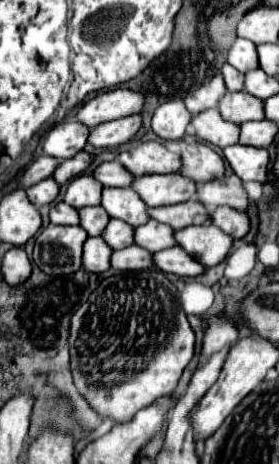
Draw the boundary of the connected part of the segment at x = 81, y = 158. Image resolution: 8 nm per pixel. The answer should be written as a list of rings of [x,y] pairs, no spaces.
[[[82,150],[82,152],[78,152],[74,158],[58,162],[52,178],[54,178],[58,184],[66,184],[68,180],[72,180],[72,178],[76,178],[78,174],[82,174],[82,172],[88,168],[90,162],[92,162],[92,154],[88,154],[88,152]]]

